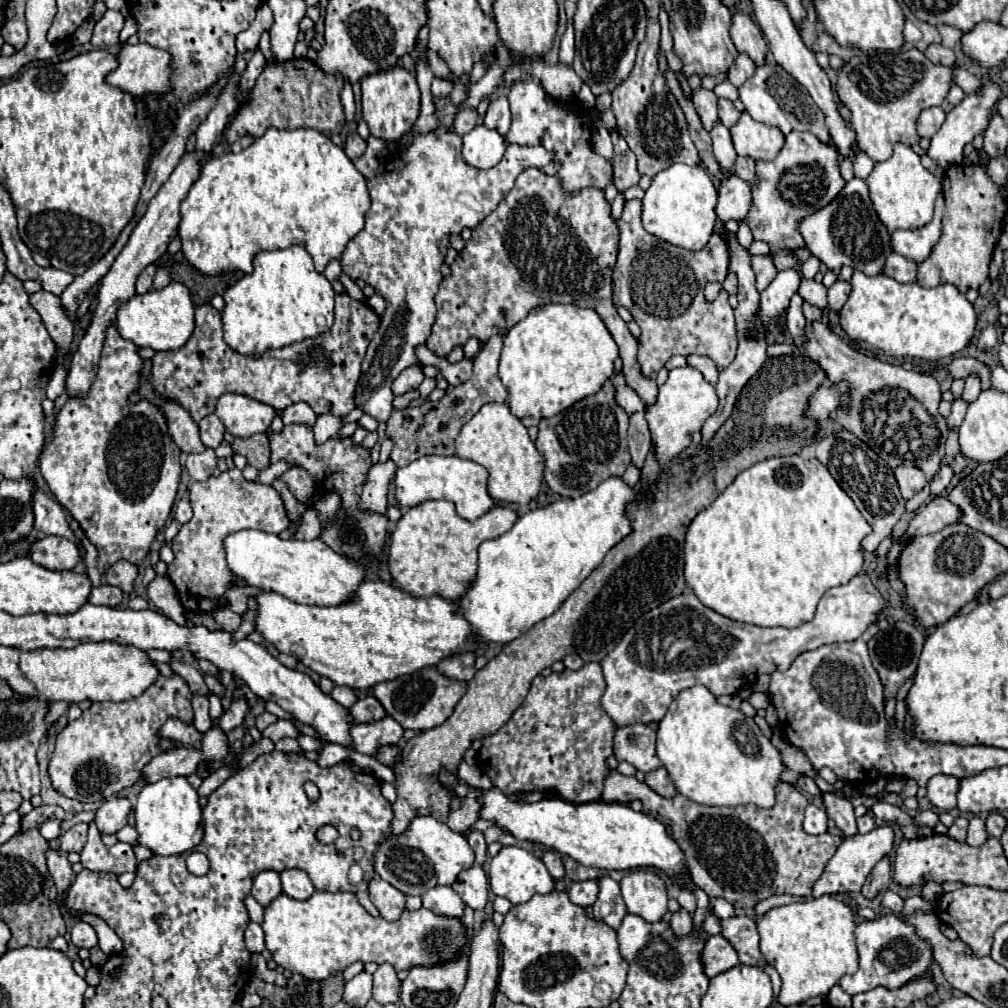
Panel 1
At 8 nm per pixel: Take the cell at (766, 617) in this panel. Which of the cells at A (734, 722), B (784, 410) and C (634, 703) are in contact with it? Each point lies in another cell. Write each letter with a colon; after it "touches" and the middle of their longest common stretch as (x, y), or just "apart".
A: apart
B: touches (712, 502)
C: touches (769, 626)

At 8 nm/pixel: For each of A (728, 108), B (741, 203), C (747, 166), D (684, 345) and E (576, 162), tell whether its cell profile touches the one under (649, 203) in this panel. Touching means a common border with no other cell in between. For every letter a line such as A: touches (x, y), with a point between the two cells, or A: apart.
A: apart
B: touches (717, 202)
C: apart
D: touches (667, 240)
E: apart

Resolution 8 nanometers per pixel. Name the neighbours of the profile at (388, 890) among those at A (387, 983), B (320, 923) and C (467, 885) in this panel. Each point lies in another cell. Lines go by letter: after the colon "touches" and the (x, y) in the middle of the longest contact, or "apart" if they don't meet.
A: apart
B: touches (392, 920)
C: apart

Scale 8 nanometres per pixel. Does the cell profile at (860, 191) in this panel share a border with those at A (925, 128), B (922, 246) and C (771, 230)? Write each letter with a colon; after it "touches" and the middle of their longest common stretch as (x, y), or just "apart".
A: apart
B: touches (890, 241)
C: touches (814, 211)

